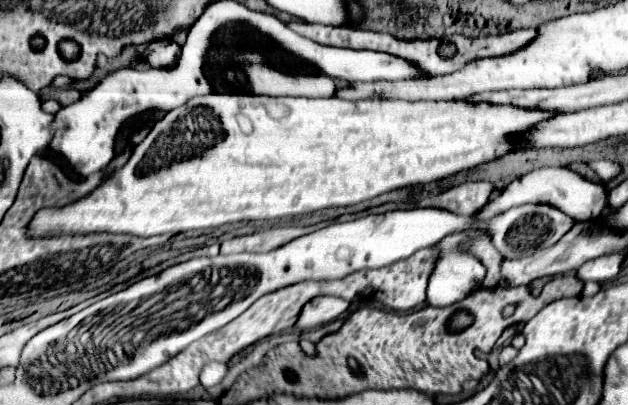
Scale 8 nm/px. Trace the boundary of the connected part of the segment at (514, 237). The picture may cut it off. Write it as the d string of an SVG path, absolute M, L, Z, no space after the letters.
M520 205L520 207L514 207L510 211L494 217L484 227L490 229L494 247L506 259L520 259L526 253L536 251L538 247L552 247L562 235L568 233L568 229L572 225L574 225L574 221L560 209L554 209L552 205Z

